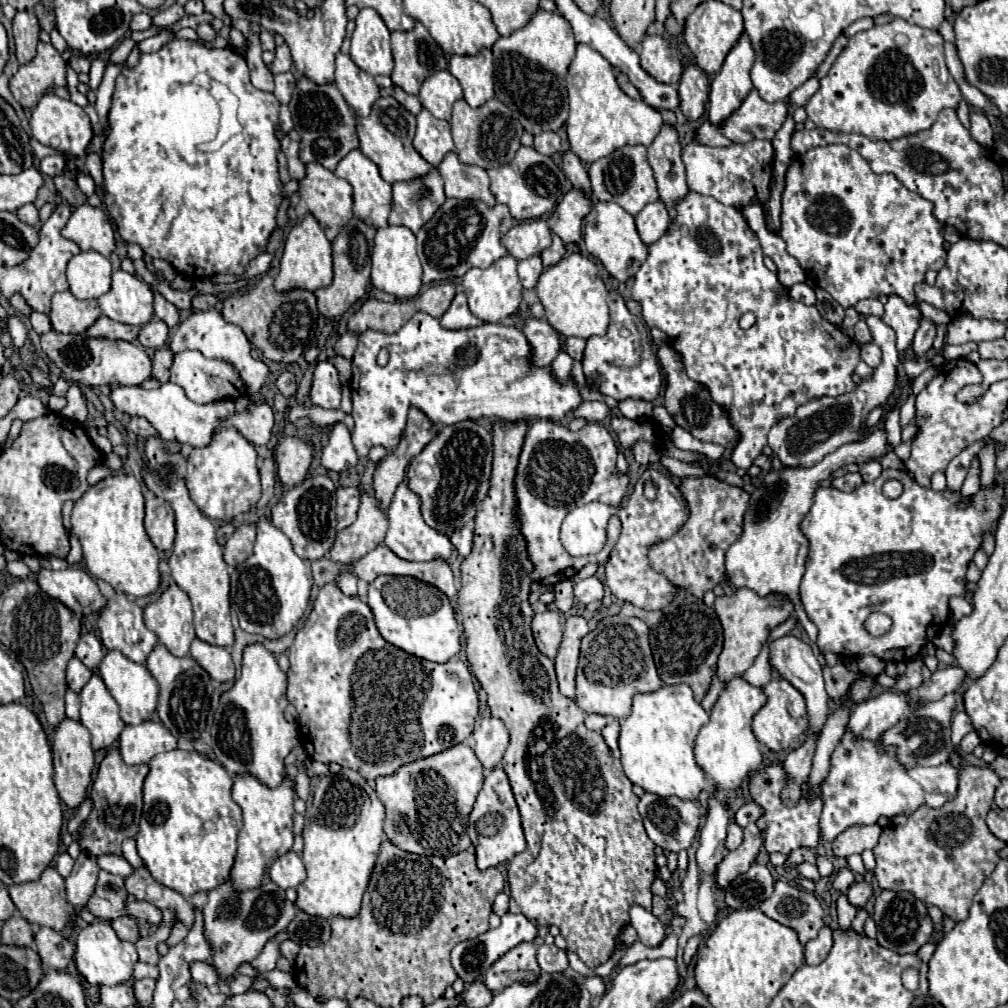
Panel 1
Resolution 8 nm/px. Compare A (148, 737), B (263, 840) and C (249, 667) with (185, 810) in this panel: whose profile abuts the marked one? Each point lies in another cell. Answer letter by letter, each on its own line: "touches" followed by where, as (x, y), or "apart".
A: touches (161, 752)
B: touches (241, 826)
C: touches (224, 767)

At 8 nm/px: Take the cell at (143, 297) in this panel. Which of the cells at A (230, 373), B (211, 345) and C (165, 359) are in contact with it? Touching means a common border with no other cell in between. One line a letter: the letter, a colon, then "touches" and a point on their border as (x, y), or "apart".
A: apart
B: apart
C: apart

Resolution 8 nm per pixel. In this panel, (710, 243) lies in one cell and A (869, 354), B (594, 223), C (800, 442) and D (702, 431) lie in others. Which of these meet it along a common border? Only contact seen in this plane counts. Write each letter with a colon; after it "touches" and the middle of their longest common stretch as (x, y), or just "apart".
A: touches (859, 352)
B: touches (640, 265)
C: touches (804, 403)
D: touches (709, 393)

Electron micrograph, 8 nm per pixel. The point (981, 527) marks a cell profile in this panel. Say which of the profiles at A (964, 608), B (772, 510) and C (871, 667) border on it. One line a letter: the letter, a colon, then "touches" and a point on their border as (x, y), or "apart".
A: touches (949, 604)
B: touches (804, 568)
C: touches (872, 655)

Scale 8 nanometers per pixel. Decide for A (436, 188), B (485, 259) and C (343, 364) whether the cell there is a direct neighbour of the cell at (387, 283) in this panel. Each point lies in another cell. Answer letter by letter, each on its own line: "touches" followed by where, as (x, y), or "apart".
A: touches (404, 226)
B: touches (419, 261)
C: apart

